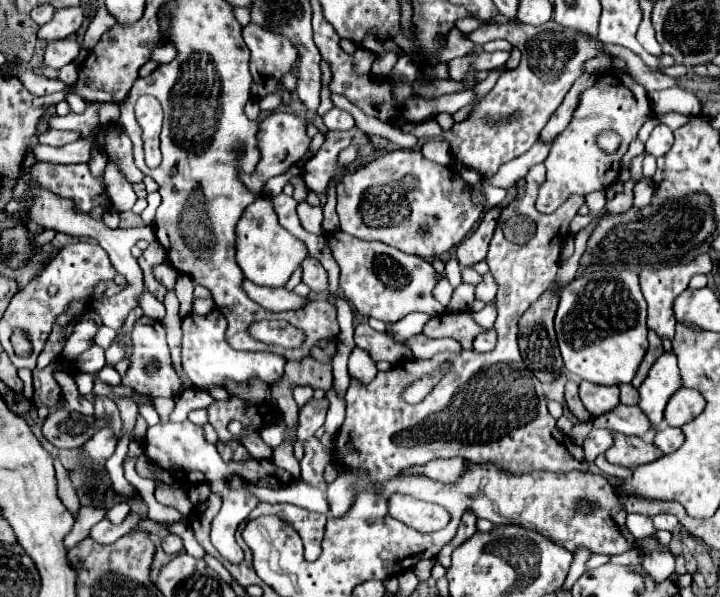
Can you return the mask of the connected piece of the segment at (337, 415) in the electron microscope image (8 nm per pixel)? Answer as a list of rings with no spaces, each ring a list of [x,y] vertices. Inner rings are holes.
[[[329,389],[327,395],[329,395],[329,401],[331,401],[331,407],[329,407],[329,413],[327,413],[325,431],[327,433],[337,433],[341,423],[343,423],[343,419],[345,419],[345,401],[337,399],[335,389]]]

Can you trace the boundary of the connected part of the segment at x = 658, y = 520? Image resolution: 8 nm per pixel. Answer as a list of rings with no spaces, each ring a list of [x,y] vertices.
[[[663,513],[663,515],[655,515],[653,517],[653,523],[655,523],[655,527],[657,529],[667,529],[667,531],[673,531],[675,527],[677,527],[677,519],[673,517],[673,515],[669,515],[669,513]]]

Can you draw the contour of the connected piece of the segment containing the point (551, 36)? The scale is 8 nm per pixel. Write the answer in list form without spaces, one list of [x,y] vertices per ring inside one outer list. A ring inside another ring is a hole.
[[[521,21],[483,25],[471,33],[463,33],[463,37],[473,41],[475,45],[483,41],[491,41],[491,39],[507,39],[523,53],[525,61],[521,61],[517,69],[505,71],[497,79],[491,93],[475,107],[475,111],[471,113],[467,121],[455,123],[449,131],[443,131],[435,119],[429,119],[415,125],[405,123],[401,125],[401,131],[413,133],[421,141],[427,141],[427,139],[449,141],[457,161],[465,163],[467,167],[479,171],[485,179],[489,179],[497,173],[501,163],[527,153],[537,143],[537,135],[541,127],[547,123],[551,113],[561,105],[563,97],[567,95],[575,79],[585,73],[583,69],[585,61],[605,53],[605,43],[577,29],[561,27],[555,21],[547,21],[543,25],[525,25]],[[491,117],[493,119],[509,117],[509,121],[501,123],[499,127],[491,127],[487,123],[487,119]]]

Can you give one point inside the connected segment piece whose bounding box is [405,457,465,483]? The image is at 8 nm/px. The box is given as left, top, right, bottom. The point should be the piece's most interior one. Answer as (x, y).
(447, 470)

